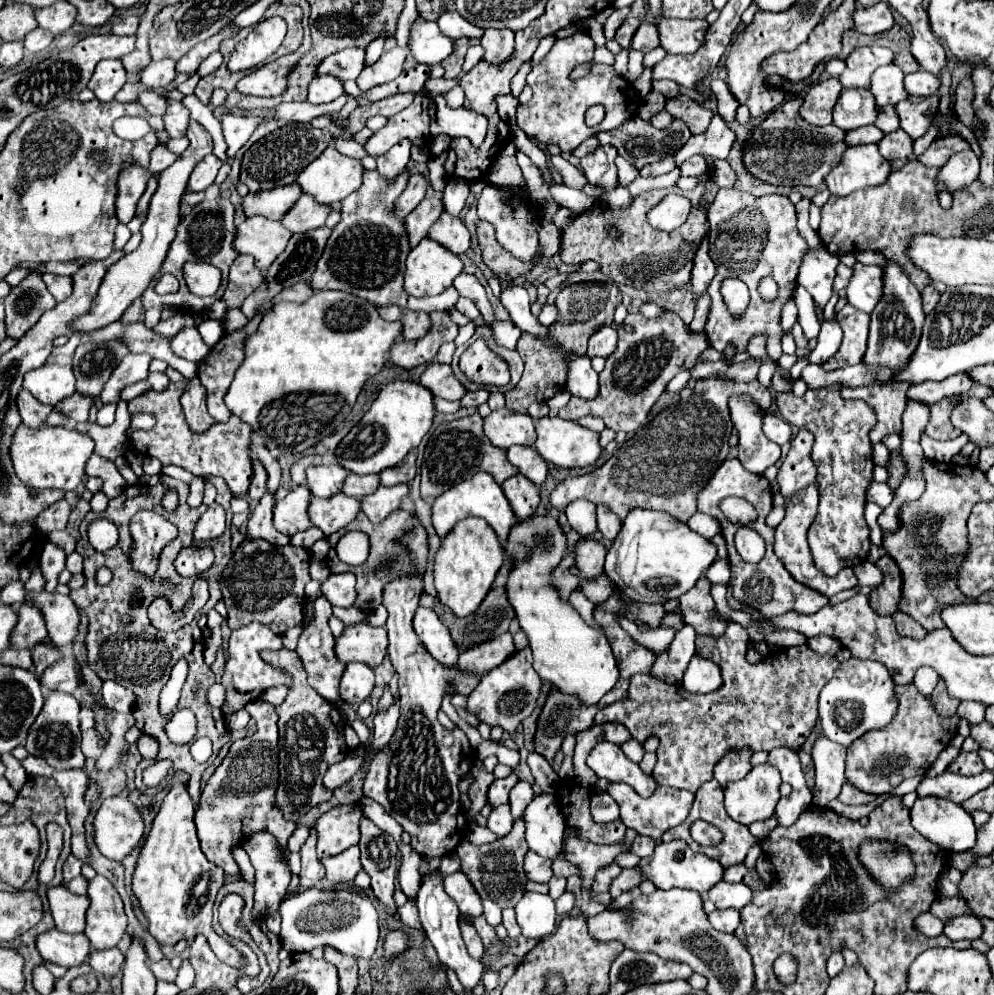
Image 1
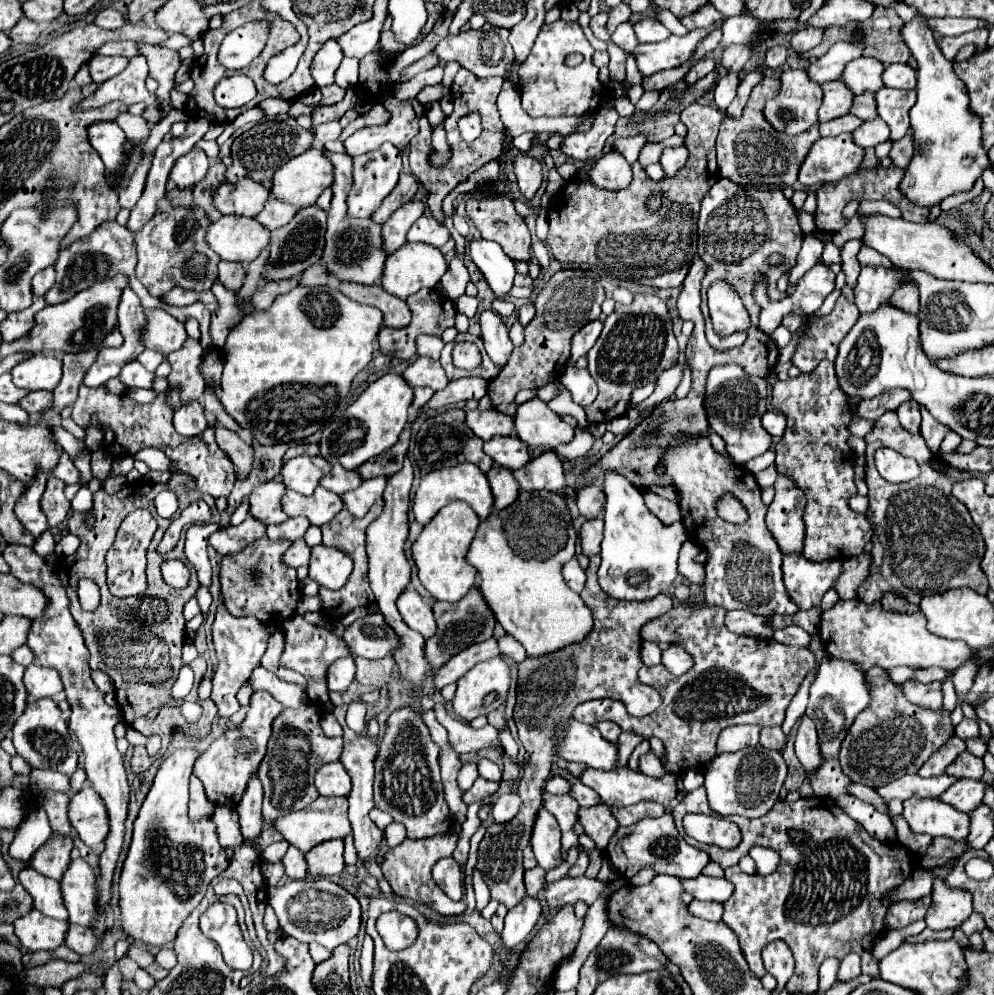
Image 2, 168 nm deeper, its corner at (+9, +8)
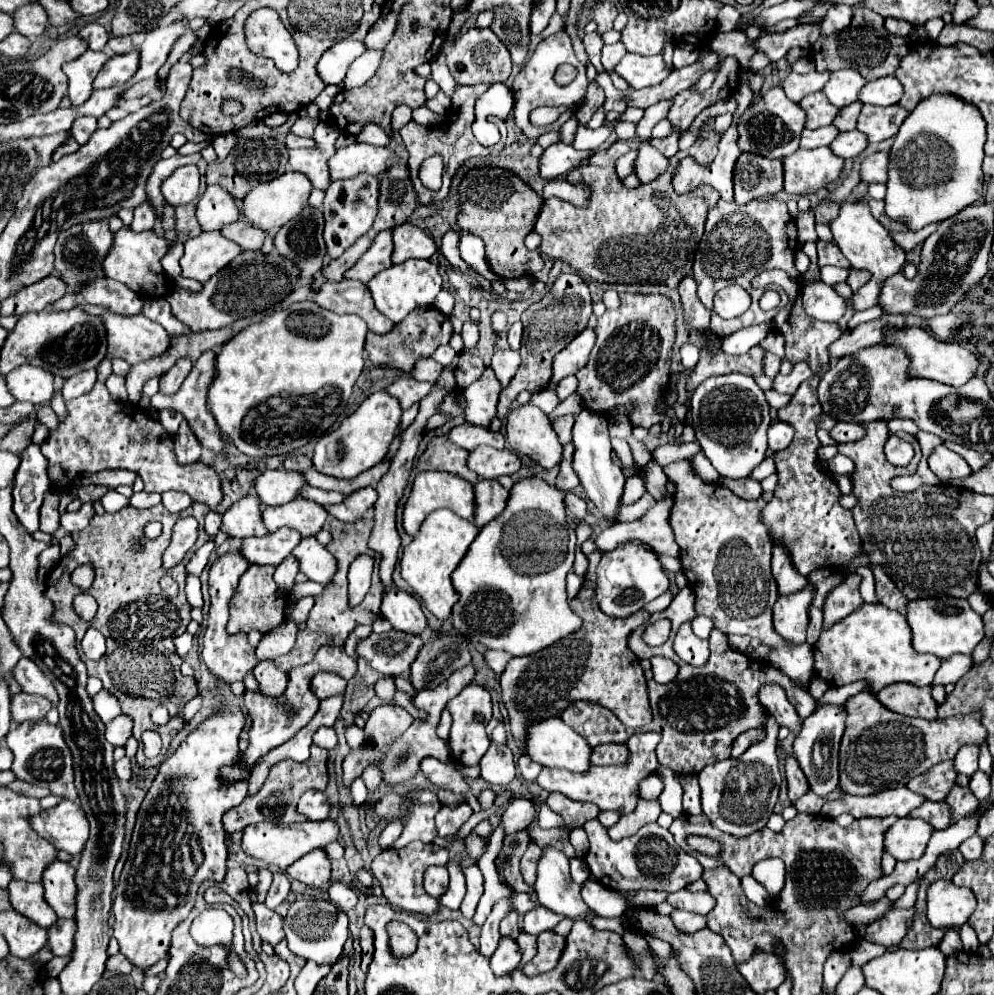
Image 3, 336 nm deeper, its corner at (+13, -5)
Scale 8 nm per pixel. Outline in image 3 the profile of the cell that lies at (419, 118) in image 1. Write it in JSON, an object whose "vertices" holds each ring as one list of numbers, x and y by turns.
{"vertices":[[352,143,348,147,338,149,330,161,330,175,332,179,348,179,362,171,380,175,384,173,394,161,398,159,398,153,390,147,376,147,368,143]]}

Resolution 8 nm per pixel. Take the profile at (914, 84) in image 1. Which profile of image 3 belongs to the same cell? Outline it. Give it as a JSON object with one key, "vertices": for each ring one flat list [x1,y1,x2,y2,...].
{"vertices":[[882,77,878,81,870,81,864,85,860,93,862,103,870,105,894,105,902,99,902,83,896,77]]}

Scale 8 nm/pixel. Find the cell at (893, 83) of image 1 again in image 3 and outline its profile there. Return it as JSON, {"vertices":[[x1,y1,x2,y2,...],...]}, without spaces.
{"vertices":[[840,69,830,75,830,81,822,89,832,105,838,109,858,101,858,93,862,91,862,85,866,85,866,79,860,73,854,73,854,69]]}

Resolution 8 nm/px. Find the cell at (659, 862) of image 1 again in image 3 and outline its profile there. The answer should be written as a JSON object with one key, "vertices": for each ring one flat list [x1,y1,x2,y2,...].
{"vertices":[[594,819,586,821,584,831,590,839,590,849,584,857,592,877,614,891,638,891,638,889,656,889,656,891,680,891,692,881,700,879,704,869,688,853,684,853,668,829,662,829,658,823,644,825,636,835,622,841,612,841,604,825]]}

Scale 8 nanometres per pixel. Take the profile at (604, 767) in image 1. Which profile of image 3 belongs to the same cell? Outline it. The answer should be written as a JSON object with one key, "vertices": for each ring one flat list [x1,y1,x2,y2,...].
{"vertices":[[552,717,530,725,526,753,542,767,586,773,590,769,590,745,562,719]]}

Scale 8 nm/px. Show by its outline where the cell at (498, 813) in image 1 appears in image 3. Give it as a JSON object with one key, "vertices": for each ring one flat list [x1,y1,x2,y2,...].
{"vertices":[[516,797,516,799,508,805,508,809,504,811,500,825,504,827,504,833,506,833,506,835,518,833,518,831,526,829,526,827,532,823,534,813,536,813,536,809,534,809,534,803,532,803,530,799]]}

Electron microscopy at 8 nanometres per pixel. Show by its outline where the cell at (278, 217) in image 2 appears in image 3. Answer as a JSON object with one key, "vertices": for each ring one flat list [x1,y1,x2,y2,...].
{"vertices":[[236,221,232,225,226,225,222,229,222,235,232,239,234,243,238,243,242,249,252,249,258,251,268,235,268,231,262,229,254,229,248,221]]}

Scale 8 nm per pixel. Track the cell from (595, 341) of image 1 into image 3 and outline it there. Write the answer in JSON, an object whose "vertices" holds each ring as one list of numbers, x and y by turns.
{"vertices":[[588,327,578,337,574,337,566,349,562,349,554,357,554,365,552,365,554,367,554,375,552,375,554,385,558,385,568,375,576,375,576,371,586,365,590,349,594,347,594,341,596,341,594,331]]}

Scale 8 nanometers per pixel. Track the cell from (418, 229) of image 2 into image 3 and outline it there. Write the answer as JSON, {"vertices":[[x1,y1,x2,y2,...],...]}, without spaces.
{"vertices":[[404,223,394,229,394,253,392,253,394,263,402,263,410,257,430,259,436,253,438,253,436,241,420,227,412,223]]}

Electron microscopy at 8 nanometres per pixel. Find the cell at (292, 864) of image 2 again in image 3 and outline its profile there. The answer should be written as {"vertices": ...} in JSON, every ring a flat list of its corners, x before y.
{"vertices":[[275,873,264,905,266,905,268,909,276,909,276,905,280,905,289,895,290,887,290,880,285,873]]}

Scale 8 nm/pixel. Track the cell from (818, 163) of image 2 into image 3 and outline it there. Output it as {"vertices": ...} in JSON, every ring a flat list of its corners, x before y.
{"vertices":[[798,149,794,155,784,159,784,191,790,195,808,195,830,185,838,179,844,169,844,159,836,157,832,149]]}

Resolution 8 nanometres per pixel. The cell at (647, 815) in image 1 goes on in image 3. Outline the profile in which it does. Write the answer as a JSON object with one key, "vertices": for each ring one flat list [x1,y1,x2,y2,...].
{"vertices":[[634,733,626,747,630,749,630,761,620,767,596,767,592,765,586,773,572,773,566,769,548,769,544,767,536,779,536,783,546,791,558,791,572,801,588,801,598,805,602,811,616,811,620,815,632,813,638,801,638,781,644,779,648,773,654,773,658,769,656,761,656,745,660,737,658,733]]}

